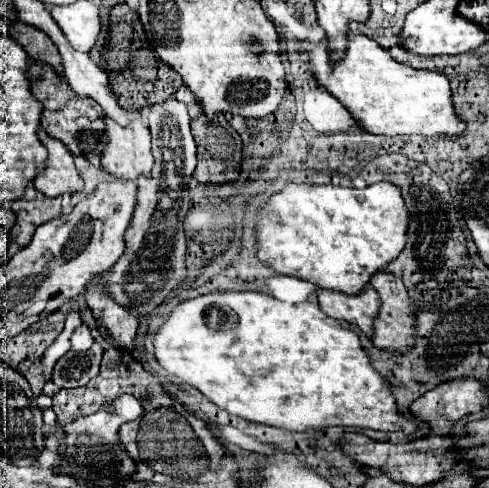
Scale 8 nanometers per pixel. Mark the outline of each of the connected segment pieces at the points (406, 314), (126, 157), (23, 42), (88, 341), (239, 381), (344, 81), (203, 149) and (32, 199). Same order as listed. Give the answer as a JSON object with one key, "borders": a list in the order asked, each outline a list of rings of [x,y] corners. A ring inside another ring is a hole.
{"borders":[[[[387,271],[373,275],[369,285],[381,297],[381,307],[373,321],[373,345],[391,351],[409,349],[413,345],[413,315],[405,285]]],[[[135,113],[135,117],[131,119],[131,125],[125,125],[125,127],[117,125],[113,119],[109,119],[105,115],[103,115],[103,123],[105,123],[107,143],[101,153],[101,165],[119,179],[137,179],[141,173],[149,175],[151,167],[153,167],[153,155],[151,155],[151,145],[149,145],[151,135],[149,135],[149,129],[145,127],[141,115]]],[[[11,21],[9,23],[9,35],[29,53],[29,57],[33,57],[35,61],[43,61],[43,63],[51,65],[57,73],[63,73],[59,51],[43,31],[39,31],[33,25],[27,25],[23,21]]],[[[85,325],[77,327],[77,329],[73,331],[73,337],[71,337],[71,347],[77,349],[77,351],[85,351],[85,349],[89,349],[91,345],[93,345],[93,337],[91,337],[89,329],[87,329]]],[[[213,291],[207,295],[199,295],[193,297],[189,301],[181,301],[175,305],[173,313],[159,325],[159,329],[153,333],[153,355],[157,359],[157,363],[171,375],[177,375],[183,383],[199,389],[209,401],[213,401],[217,407],[229,411],[231,415],[243,417],[247,421],[255,421],[255,423],[265,423],[265,425],[273,425],[273,427],[281,427],[287,431],[305,431],[305,429],[321,429],[321,427],[333,427],[333,425],[341,425],[341,427],[361,427],[361,429],[381,429],[381,431],[403,431],[405,435],[411,435],[415,431],[415,423],[401,419],[397,413],[397,405],[395,405],[395,397],[391,395],[389,387],[385,385],[383,377],[369,365],[369,357],[363,353],[359,337],[355,331],[339,325],[339,321],[329,319],[329,317],[315,317],[309,315],[301,305],[291,305],[285,301],[279,301],[271,295],[259,293],[259,291]],[[211,307],[219,307],[223,313],[229,315],[227,323],[219,329],[219,331],[211,331],[205,323],[205,313]]],[[[347,33],[343,59],[333,63],[329,41],[297,41],[299,53],[307,57],[313,81],[329,91],[357,121],[363,131],[381,135],[459,135],[465,123],[455,115],[449,81],[441,73],[419,71],[389,57],[373,39]]],[[[201,113],[197,119],[191,121],[191,133],[197,143],[197,167],[193,177],[199,183],[235,181],[241,169],[241,137],[229,125],[225,115],[217,113],[215,117],[207,117],[205,113]]],[[[29,183],[23,197],[11,203],[11,209],[17,215],[17,223],[11,229],[11,237],[23,249],[29,245],[33,231],[39,225],[61,215],[61,197],[45,197],[33,187],[33,183]]]]}

